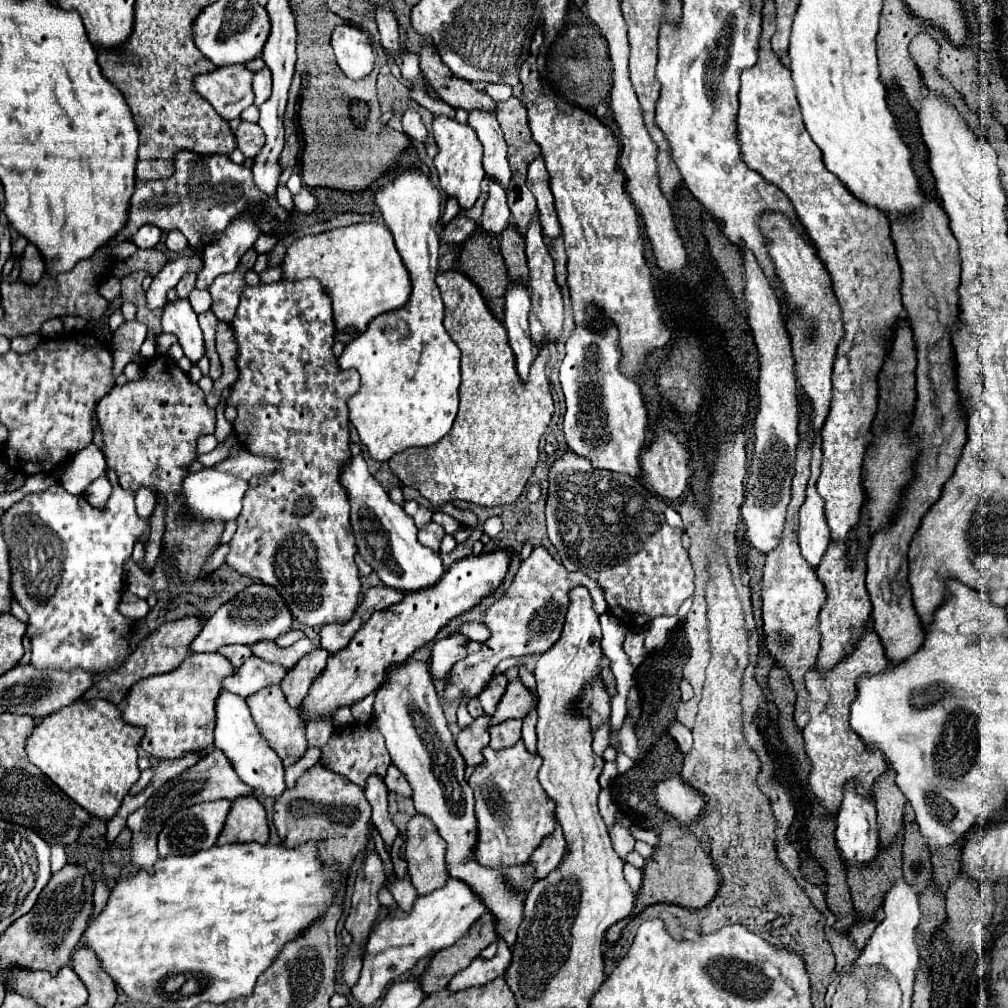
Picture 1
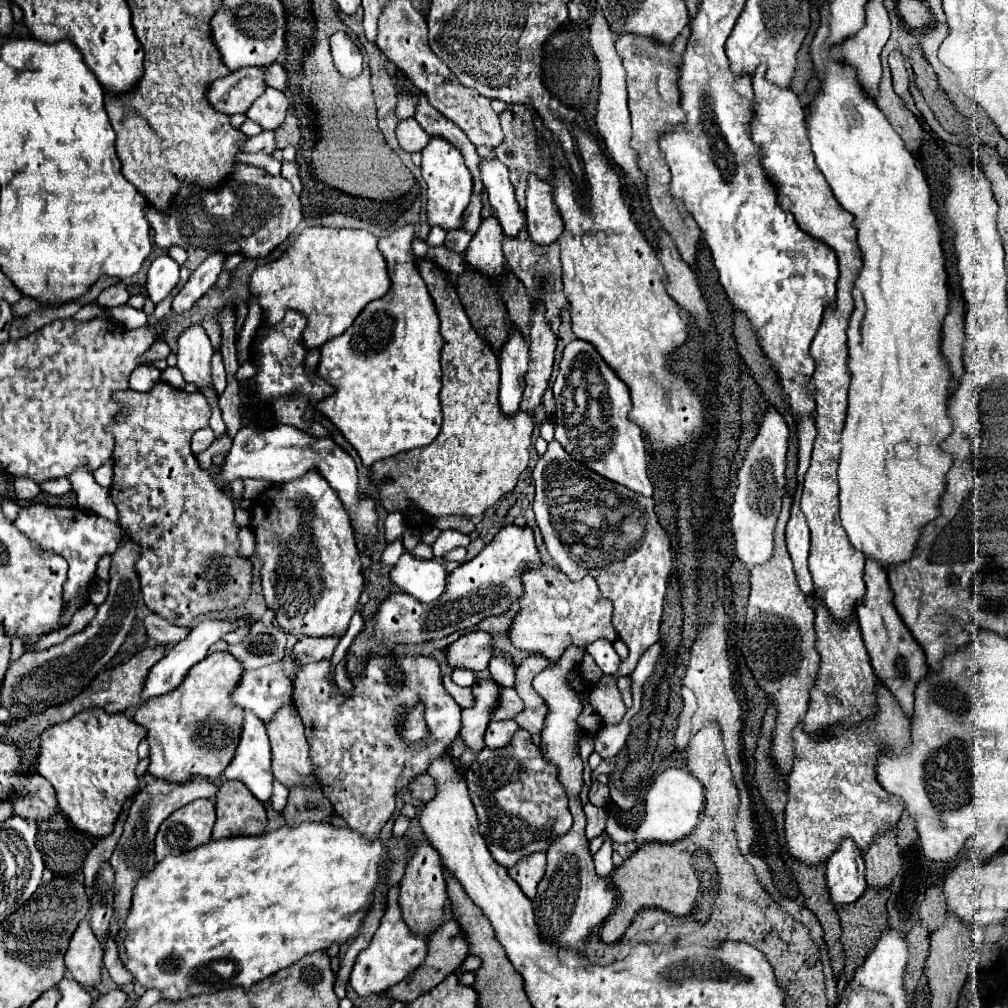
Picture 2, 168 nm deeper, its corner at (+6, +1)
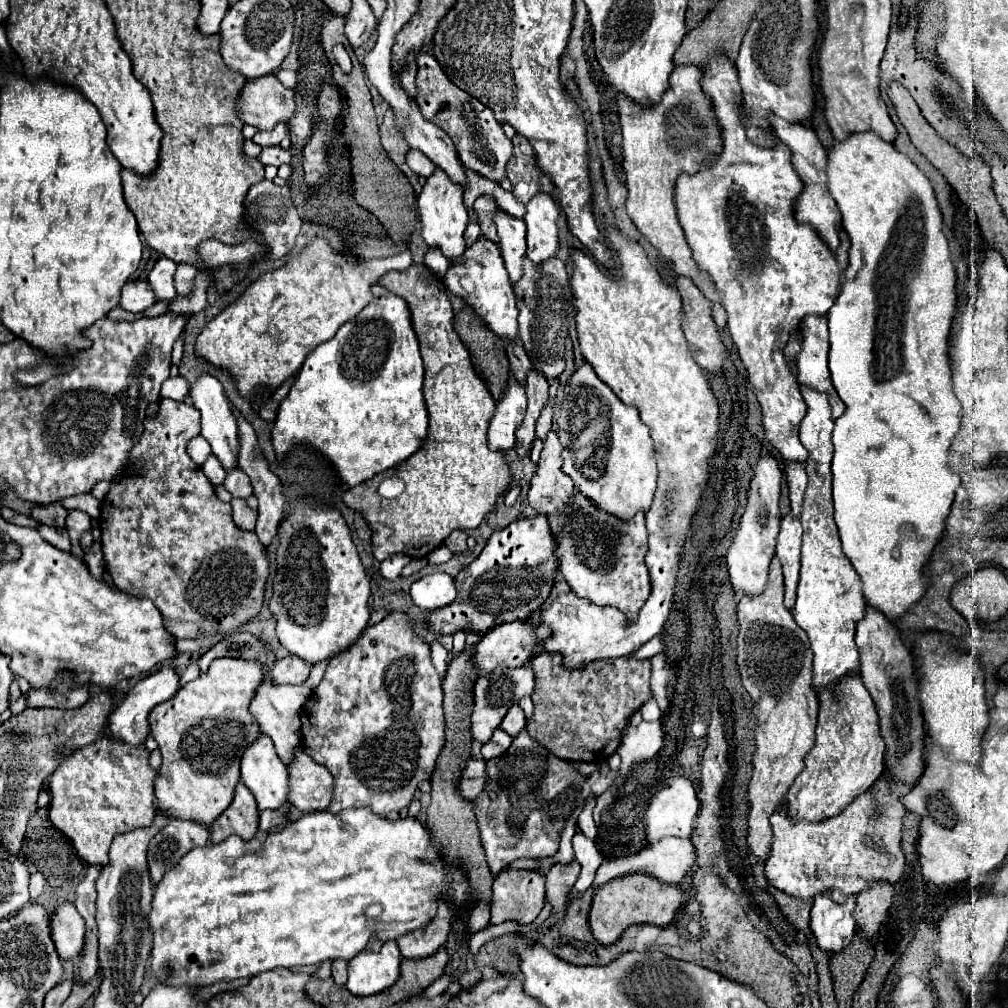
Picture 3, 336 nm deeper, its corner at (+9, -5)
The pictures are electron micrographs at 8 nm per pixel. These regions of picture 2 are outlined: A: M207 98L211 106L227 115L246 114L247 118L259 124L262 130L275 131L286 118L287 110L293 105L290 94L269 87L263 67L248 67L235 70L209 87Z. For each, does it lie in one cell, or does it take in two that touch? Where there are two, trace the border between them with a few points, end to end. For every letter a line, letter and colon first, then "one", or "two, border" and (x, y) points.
A: two, border (268, 86), (251, 104), (246, 113)

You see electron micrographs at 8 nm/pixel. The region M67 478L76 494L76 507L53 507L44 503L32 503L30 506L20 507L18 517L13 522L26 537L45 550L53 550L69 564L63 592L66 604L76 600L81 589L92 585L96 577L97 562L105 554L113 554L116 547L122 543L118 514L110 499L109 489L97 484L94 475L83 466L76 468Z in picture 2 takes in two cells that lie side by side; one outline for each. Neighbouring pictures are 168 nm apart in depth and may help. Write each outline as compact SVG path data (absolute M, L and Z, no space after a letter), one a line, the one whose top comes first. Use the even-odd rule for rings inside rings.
M79 466L67 478L76 494L79 509L106 517L118 525L118 514L110 499L109 489L97 484L86 467Z
M32 503L30 506L19 509L18 517L13 525L40 547L53 550L59 556L64 557L65 562L69 564L63 592L66 604L76 600L81 589L92 585L96 577L97 562L105 554L113 554L116 547L122 543L119 525L106 517L83 511L77 506L65 508Z

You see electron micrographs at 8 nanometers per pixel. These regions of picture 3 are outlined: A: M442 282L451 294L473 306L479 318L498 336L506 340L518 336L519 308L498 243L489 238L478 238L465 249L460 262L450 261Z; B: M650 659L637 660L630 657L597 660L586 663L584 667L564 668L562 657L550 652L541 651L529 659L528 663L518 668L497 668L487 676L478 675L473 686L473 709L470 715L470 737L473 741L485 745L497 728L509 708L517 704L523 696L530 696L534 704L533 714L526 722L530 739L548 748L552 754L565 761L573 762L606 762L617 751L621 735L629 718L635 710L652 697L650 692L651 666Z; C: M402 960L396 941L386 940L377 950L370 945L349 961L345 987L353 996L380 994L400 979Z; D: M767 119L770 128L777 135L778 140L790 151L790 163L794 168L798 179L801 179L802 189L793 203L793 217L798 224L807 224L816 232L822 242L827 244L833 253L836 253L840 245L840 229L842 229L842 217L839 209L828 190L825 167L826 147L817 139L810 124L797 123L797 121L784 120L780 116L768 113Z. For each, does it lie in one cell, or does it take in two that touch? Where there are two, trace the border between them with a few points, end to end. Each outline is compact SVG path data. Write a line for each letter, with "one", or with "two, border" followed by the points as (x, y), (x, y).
A: one
B: two, border (527, 663), (533, 675), (533, 687), (530, 695)
C: one
D: one

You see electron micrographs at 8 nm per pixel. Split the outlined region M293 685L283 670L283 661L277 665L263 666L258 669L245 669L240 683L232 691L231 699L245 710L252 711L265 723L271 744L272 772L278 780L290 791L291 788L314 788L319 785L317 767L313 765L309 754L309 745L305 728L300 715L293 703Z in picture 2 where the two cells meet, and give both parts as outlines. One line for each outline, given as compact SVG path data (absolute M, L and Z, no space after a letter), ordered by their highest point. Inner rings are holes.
M283 661L258 669L245 669L231 699L252 711L262 722L273 720L281 707L293 703L293 685L283 670Z
M286 705L277 711L273 720L265 723L271 744L272 772L275 780L278 780L290 791L291 788L307 787L314 788L319 785L317 767L313 765L309 754L309 745L305 735L305 728L300 715L294 705Z

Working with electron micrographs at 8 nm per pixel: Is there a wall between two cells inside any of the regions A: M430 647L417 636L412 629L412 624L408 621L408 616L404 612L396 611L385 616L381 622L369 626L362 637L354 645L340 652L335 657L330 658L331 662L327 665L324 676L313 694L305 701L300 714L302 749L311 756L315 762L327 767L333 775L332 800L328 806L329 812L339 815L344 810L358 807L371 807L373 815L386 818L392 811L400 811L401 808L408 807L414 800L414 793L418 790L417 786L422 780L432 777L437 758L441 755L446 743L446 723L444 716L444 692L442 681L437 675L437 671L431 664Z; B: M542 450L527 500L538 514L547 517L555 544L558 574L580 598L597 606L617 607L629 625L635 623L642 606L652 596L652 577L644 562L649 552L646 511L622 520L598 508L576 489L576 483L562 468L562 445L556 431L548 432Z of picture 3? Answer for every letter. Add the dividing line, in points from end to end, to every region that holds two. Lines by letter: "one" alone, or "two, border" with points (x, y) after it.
A: one
B: one

